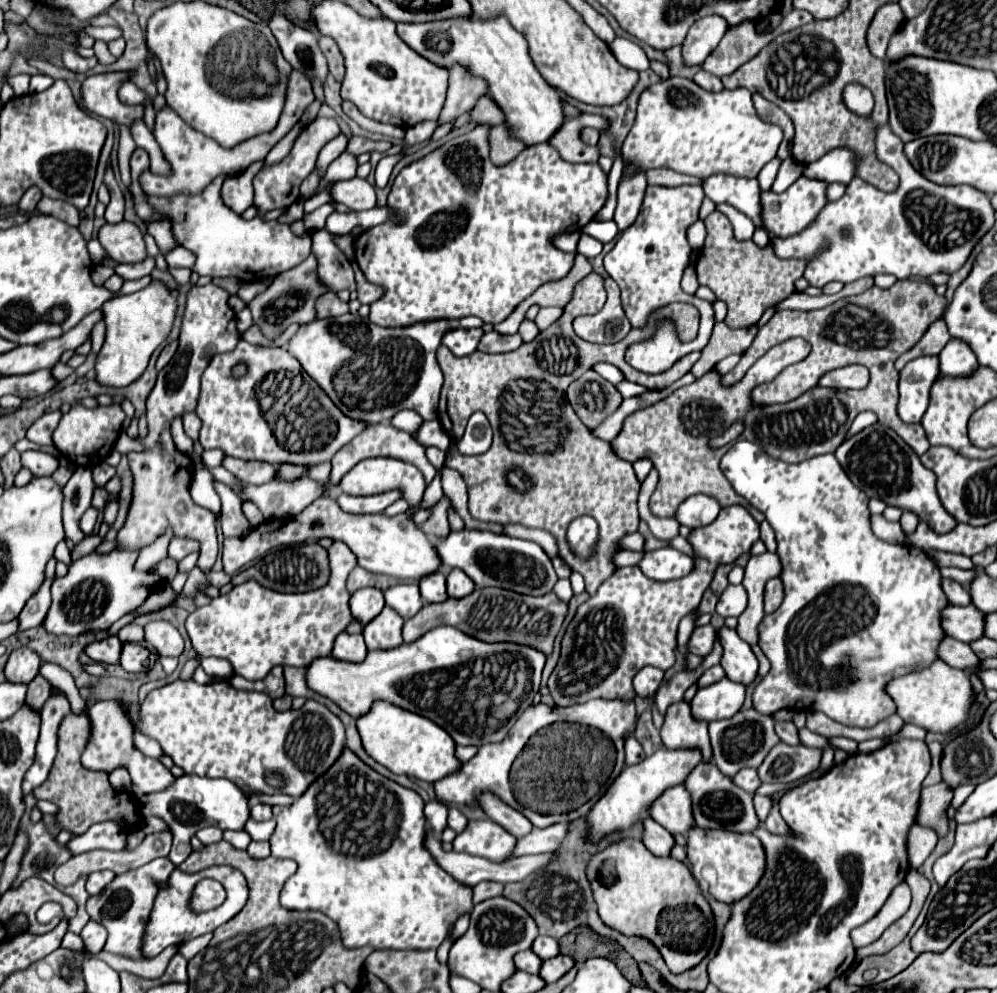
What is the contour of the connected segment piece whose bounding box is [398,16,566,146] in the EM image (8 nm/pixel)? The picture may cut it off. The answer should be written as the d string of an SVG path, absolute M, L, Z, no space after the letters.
M504 16L496 18L456 18L456 20L434 20L422 24L398 24L398 36L418 54L422 54L432 64L442 68L452 68L460 64L472 76L486 80L488 96L502 108L504 124L512 138L524 142L526 146L536 146L548 142L554 132L564 124L562 98L554 86L550 86L528 54L526 38L512 28Z

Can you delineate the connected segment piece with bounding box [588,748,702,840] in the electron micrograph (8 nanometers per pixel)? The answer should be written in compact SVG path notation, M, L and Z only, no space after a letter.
M682 748L682 750L658 750L652 756L644 758L636 766L626 766L618 780L610 784L606 794L594 804L588 824L590 824L590 840L598 840L600 836L612 832L612 830L624 830L630 828L634 822L642 822L646 818L646 808L670 786L684 784L686 776L694 770L696 764L702 762L702 752L698 748Z

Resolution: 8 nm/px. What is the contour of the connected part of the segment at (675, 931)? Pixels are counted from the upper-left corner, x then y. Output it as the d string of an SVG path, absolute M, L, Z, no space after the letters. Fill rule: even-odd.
M624 838L590 858L586 866L586 878L590 880L590 888L594 892L596 908L602 922L622 934L648 938L652 944L658 946L670 972L686 972L708 954L714 938L714 916L704 896L698 894L698 884L684 862L670 856L654 856L640 840Z

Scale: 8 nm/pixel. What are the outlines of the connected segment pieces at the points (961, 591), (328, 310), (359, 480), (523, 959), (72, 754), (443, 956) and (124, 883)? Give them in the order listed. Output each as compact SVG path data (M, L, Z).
M942 578L942 590L946 592L946 598L950 604L956 604L956 606L968 606L970 604L970 594L962 584L958 584L950 578Z
M328 292L324 296L318 298L318 318L330 318L330 316L342 316L346 312L350 312L348 304L342 302L334 292Z
M368 458L368 460L362 460L360 464L356 464L340 480L338 488L346 494L352 494L352 496L370 496L370 494L382 494L382 492L400 488L404 492L404 498L408 500L408 504L416 506L422 500L426 484L424 484L422 472L418 468L414 468L414 464L410 464L410 462L402 462L396 458Z
M524 950L524 952L518 952L518 956L514 956L514 964L516 964L516 970L538 974L542 960L532 950Z
M70 713L61 722L58 728L58 756L52 764L50 776L42 786L34 790L34 796L38 800L48 800L54 802L60 812L56 816L58 826L72 830L74 834L86 832L92 824L104 822L104 820L118 820L124 826L134 826L140 822L140 814L136 808L130 808L130 796L126 792L114 792L112 786L108 784L108 774L106 772L86 772L80 764L80 756L86 748L90 734L90 721L87 714L74 715Z
M454 925L451 926L447 934L447 937L445 938L444 942L438 947L438 950L437 950L438 961L442 964L447 963L449 949L453 944L452 938L450 937L453 927Z
M156 858L150 864L130 870L126 874L116 876L100 894L92 896L86 904L86 910L94 922L100 922L108 930L108 942L104 950L122 954L128 958L144 958L140 952L142 936L144 936L144 926L150 916L154 898L158 894L156 884L166 882L174 870L174 864L168 858Z

